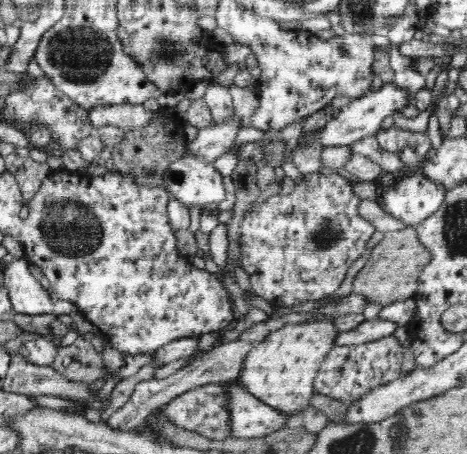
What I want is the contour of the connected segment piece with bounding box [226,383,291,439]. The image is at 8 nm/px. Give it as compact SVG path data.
M231 383L230 385L226 385L226 387L229 388L228 409L231 415L232 438L261 438L287 428L287 424L291 418L290 415L272 406L267 406L258 398L254 398L242 385Z

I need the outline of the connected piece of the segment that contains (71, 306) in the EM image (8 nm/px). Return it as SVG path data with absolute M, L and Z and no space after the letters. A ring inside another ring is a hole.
M15 258L3 271L3 285L7 288L8 298L16 313L42 317L77 311L77 306L69 300L52 302L48 291L30 273L29 264L24 258Z

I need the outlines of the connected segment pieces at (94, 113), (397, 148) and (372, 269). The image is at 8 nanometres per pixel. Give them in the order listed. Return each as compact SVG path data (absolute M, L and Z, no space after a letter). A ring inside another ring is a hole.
M142 105L99 106L89 109L89 121L95 130L100 126L118 126L125 130L144 126L153 115Z
M392 125L388 129L379 129L374 135L386 152L396 153L408 166L418 166L431 147L426 131L408 131Z
M414 226L382 234L382 240L371 250L365 266L358 272L352 283L352 292L366 297L368 302L382 307L409 299L418 290L418 278L424 266L432 260L428 249L418 239Z

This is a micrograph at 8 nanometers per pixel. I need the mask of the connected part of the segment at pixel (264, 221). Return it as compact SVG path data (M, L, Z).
M316 171L303 175L300 184L288 195L273 195L245 214L240 229L241 267L249 274L253 292L273 306L296 306L320 300L338 290L346 271L362 256L370 237L377 235L370 222L360 217L361 199L352 191L350 181L338 173L323 175Z

